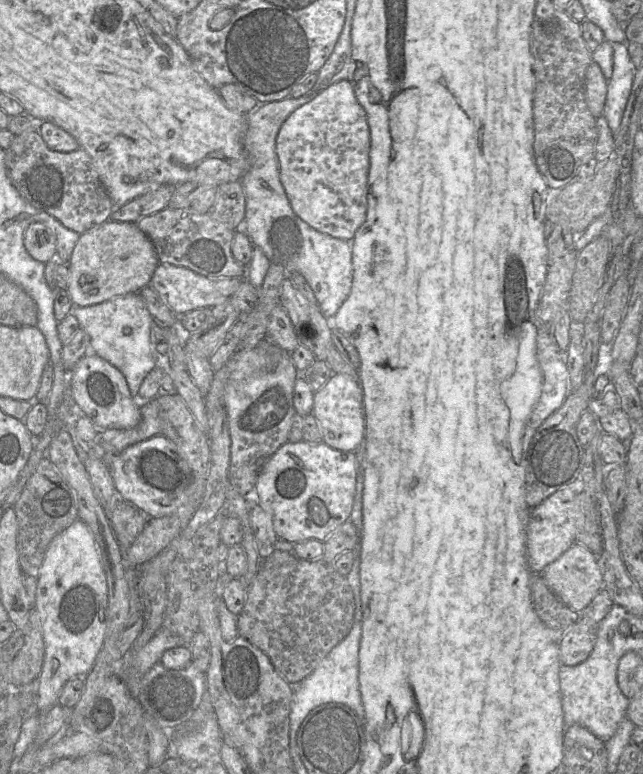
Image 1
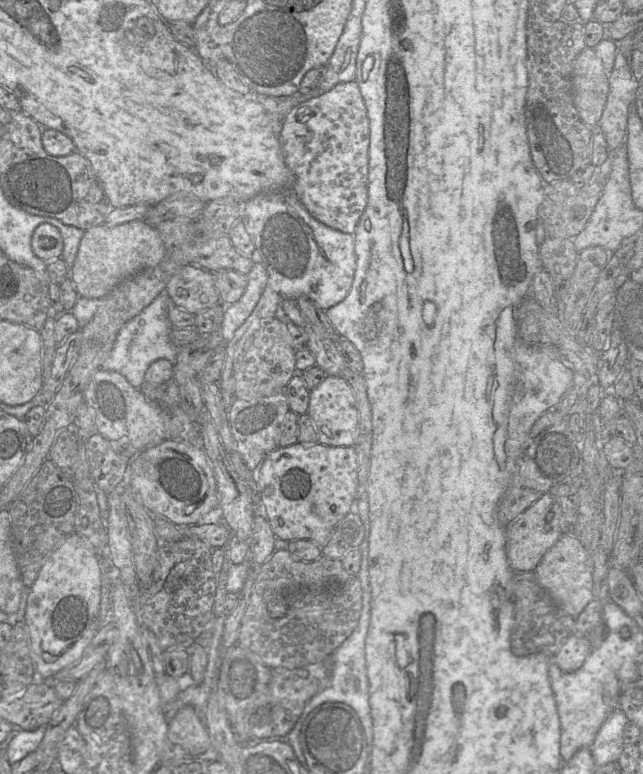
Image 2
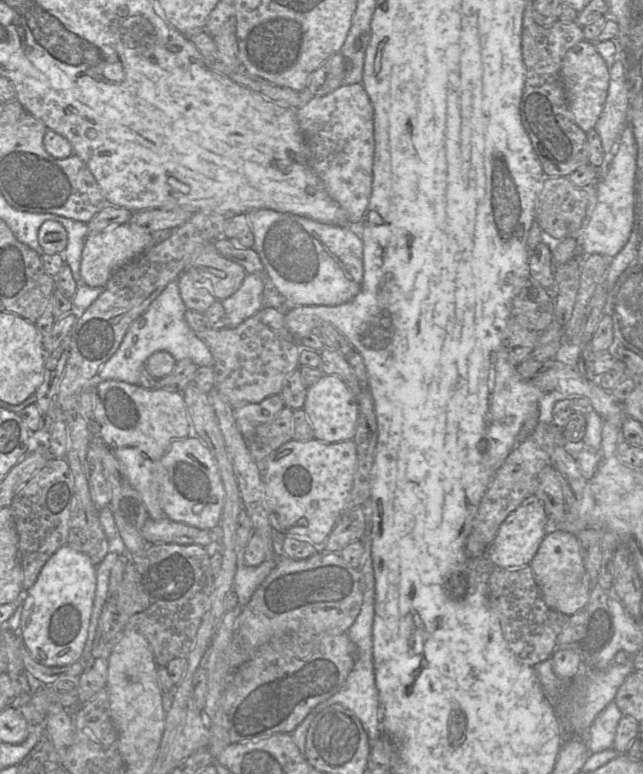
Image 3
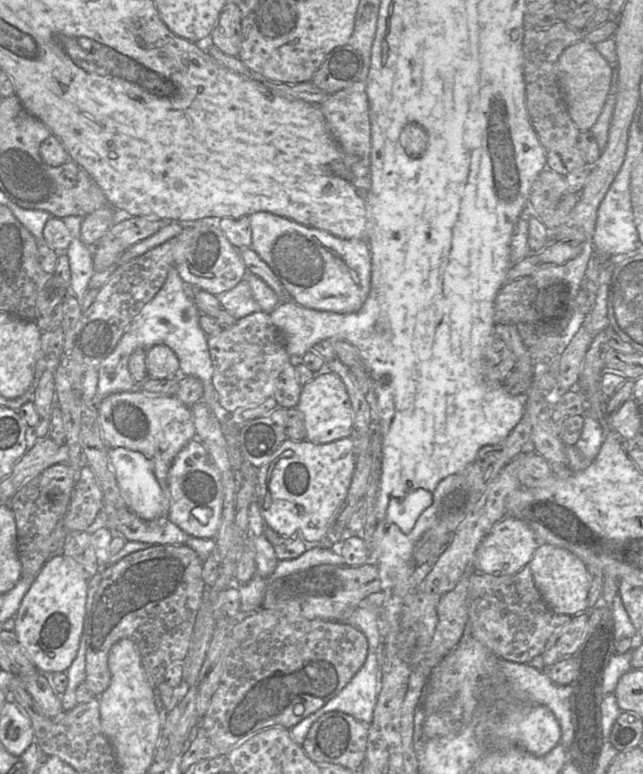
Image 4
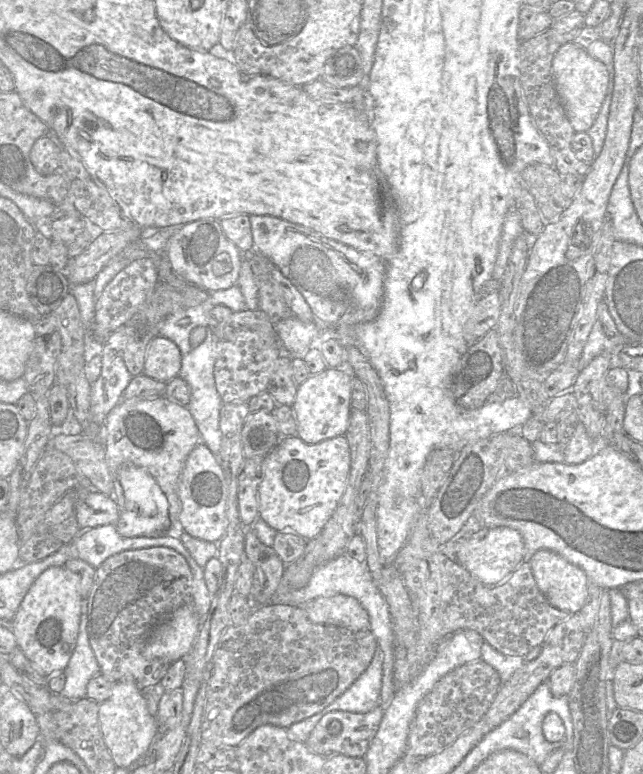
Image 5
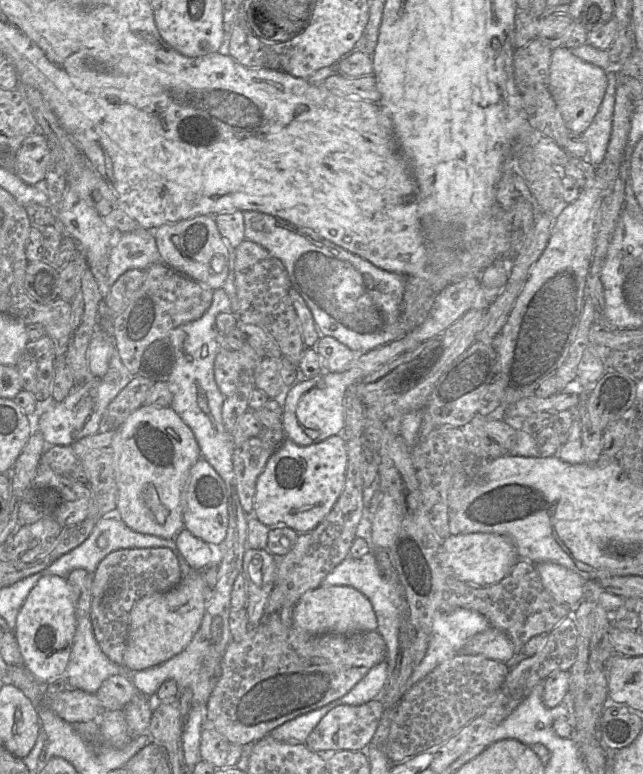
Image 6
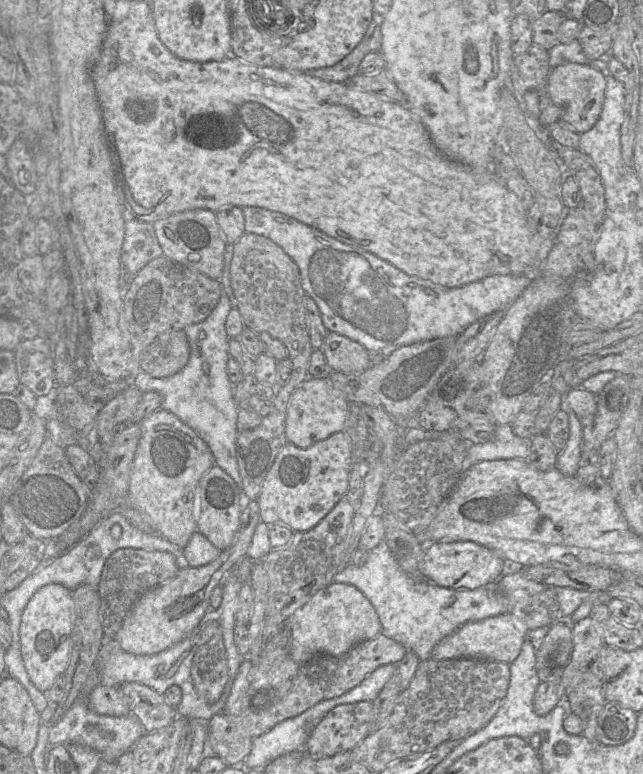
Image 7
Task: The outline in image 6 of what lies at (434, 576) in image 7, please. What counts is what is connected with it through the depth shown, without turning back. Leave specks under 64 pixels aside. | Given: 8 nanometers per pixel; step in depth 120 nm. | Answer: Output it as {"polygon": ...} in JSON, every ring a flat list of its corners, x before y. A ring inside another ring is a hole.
{"polygon":[[492,533,449,535,441,542,439,561,461,581,478,588,498,583,519,561,517,549,507,536]]}

